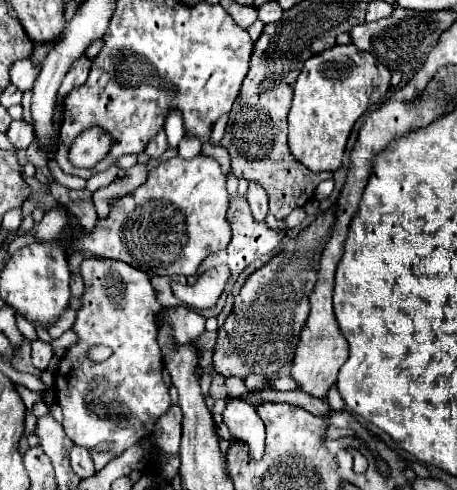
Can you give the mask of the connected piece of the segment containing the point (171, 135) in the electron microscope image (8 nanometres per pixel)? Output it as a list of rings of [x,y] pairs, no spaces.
[[[170,113],[168,121],[164,123],[164,129],[168,133],[168,145],[176,147],[184,137],[184,121],[180,121],[180,113]]]

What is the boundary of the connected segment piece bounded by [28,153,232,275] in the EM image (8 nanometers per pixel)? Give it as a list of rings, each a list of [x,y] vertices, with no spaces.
[[[196,155],[194,159],[182,159],[182,157],[172,157],[162,161],[158,167],[154,167],[138,189],[134,189],[130,195],[124,195],[120,199],[114,199],[110,203],[110,213],[106,219],[96,221],[96,227],[92,231],[72,231],[70,223],[70,213],[66,207],[58,205],[52,207],[50,211],[44,213],[40,223],[34,223],[28,235],[36,237],[40,243],[60,243],[64,241],[66,235],[70,235],[70,241],[74,249],[78,251],[88,251],[96,257],[104,259],[118,259],[124,261],[136,269],[150,271],[152,275],[194,275],[200,263],[212,255],[224,249],[232,237],[232,231],[228,229],[228,191],[226,191],[226,177],[220,169],[220,163],[212,157],[206,155]]]

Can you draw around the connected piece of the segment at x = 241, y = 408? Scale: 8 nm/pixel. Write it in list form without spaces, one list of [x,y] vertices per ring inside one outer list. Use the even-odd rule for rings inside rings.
[[[226,397],[222,417],[230,427],[232,439],[242,439],[250,449],[250,457],[260,459],[264,453],[264,423],[254,405],[242,397]]]

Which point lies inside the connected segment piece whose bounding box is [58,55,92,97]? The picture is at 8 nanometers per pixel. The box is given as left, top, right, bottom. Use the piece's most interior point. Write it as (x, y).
(77, 74)

